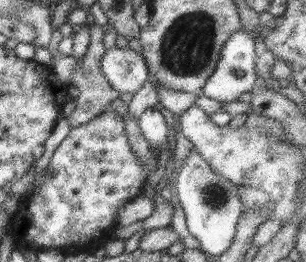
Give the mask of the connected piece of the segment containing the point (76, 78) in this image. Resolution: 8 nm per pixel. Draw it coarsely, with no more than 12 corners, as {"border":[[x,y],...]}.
{"border":[[89,25],[89,46],[69,74],[79,90],[69,127],[108,109],[118,93],[101,72],[104,28]]}

